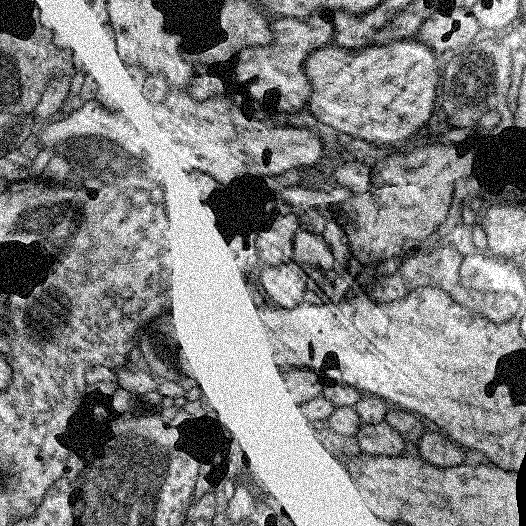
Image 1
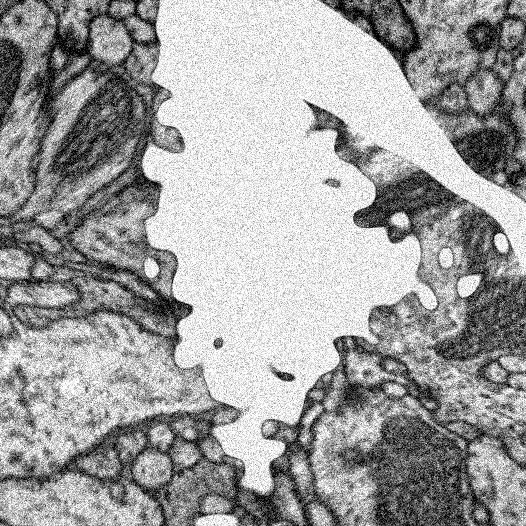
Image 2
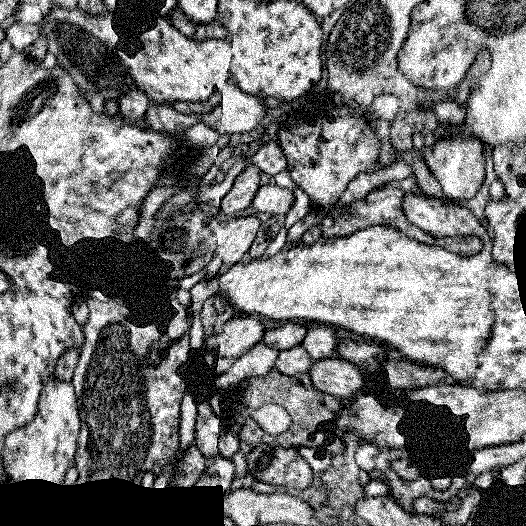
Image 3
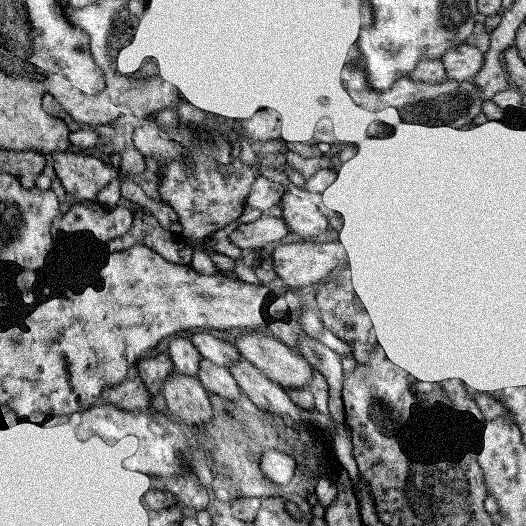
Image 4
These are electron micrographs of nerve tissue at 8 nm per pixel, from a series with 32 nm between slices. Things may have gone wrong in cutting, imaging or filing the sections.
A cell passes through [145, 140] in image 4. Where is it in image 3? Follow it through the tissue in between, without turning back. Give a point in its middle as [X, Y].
[385, 106]

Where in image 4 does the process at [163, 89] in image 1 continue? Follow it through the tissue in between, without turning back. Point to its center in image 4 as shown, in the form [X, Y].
[431, 71]

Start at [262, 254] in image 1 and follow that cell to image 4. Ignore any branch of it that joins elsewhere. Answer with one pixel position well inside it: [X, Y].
[305, 222]

